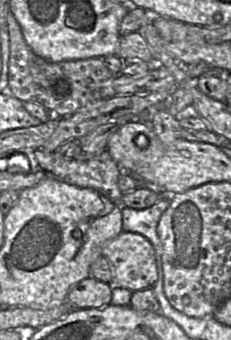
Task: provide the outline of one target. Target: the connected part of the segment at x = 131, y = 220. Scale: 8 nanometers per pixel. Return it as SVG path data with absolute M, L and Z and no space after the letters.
M164 195L154 205L145 209L123 207L123 231L136 232L145 236L154 246L156 257L163 255L163 246L157 233L157 227L162 214L170 204L170 196Z

